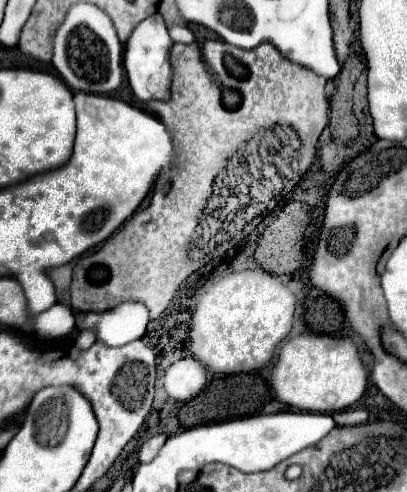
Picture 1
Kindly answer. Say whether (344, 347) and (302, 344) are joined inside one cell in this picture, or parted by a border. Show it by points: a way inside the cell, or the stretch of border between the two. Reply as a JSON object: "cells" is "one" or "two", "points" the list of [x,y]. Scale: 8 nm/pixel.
{"cells":"one","points":[[323,342]]}

